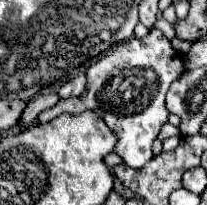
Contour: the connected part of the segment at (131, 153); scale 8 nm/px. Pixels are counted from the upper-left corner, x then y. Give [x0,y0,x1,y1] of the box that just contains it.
[38,28,186,168]

